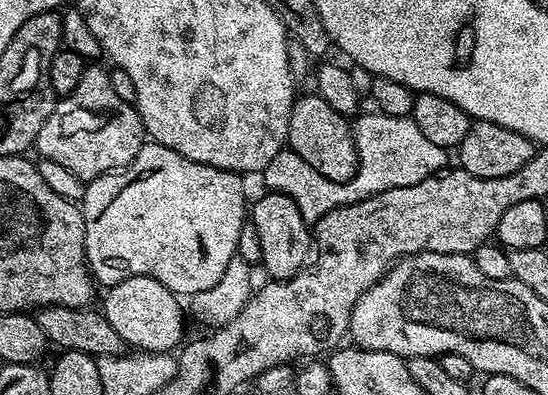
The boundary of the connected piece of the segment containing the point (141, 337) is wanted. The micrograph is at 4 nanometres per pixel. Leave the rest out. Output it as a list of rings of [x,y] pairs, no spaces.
[[[147,276],[123,278],[115,285],[108,287],[105,293],[103,313],[105,319],[119,332],[126,347],[136,348],[150,354],[173,352],[182,345],[185,334],[185,318],[181,315],[178,295],[174,294],[159,280]]]

